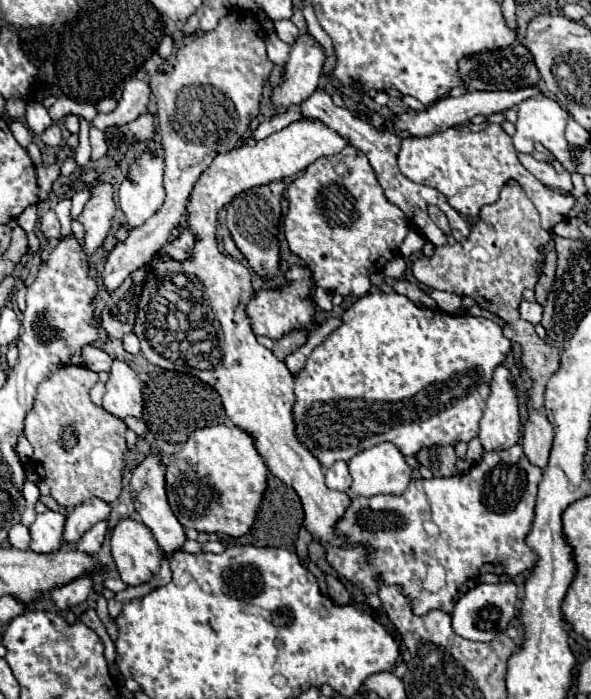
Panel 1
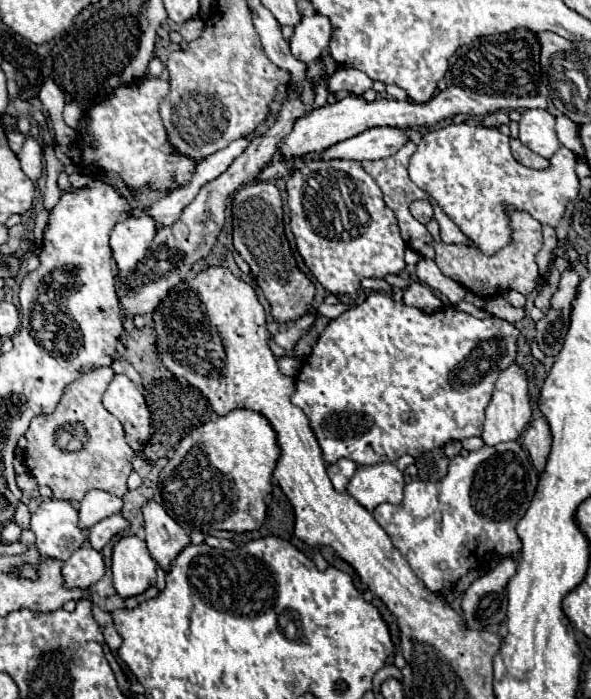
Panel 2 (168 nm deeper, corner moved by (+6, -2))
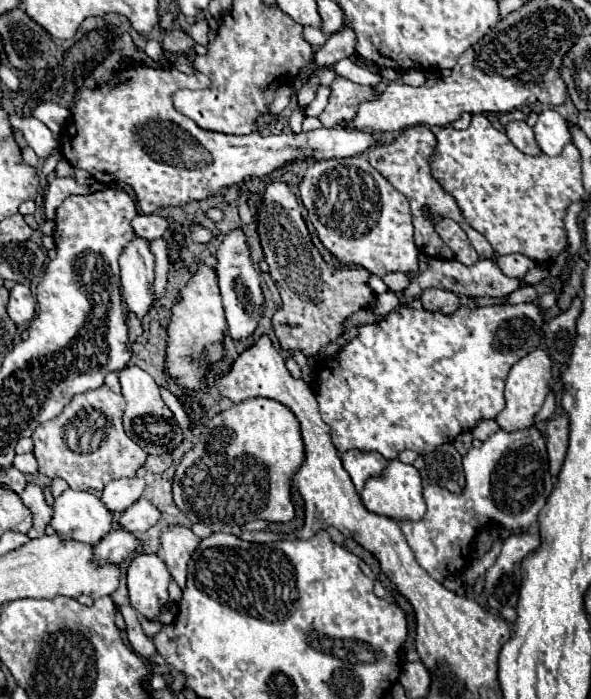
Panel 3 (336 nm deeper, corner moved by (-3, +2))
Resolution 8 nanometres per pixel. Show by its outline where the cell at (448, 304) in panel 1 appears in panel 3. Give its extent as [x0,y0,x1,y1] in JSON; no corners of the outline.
[508,287,538,303]

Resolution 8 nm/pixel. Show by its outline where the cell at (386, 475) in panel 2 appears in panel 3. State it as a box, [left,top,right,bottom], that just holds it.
[360,459,426,521]

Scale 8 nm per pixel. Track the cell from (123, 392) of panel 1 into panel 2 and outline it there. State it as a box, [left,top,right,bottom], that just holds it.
[103,375,151,451]

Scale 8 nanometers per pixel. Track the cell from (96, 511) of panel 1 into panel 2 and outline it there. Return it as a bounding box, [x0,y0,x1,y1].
[79,489,123,529]

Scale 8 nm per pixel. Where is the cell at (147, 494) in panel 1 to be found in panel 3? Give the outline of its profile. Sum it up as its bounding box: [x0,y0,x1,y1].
[160,527,200,589]

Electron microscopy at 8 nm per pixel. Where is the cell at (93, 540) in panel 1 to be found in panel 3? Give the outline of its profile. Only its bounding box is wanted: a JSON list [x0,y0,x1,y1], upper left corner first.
[120,499,162,533]

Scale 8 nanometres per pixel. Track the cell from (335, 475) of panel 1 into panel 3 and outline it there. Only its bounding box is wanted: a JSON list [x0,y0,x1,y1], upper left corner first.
[342,451,390,493]

